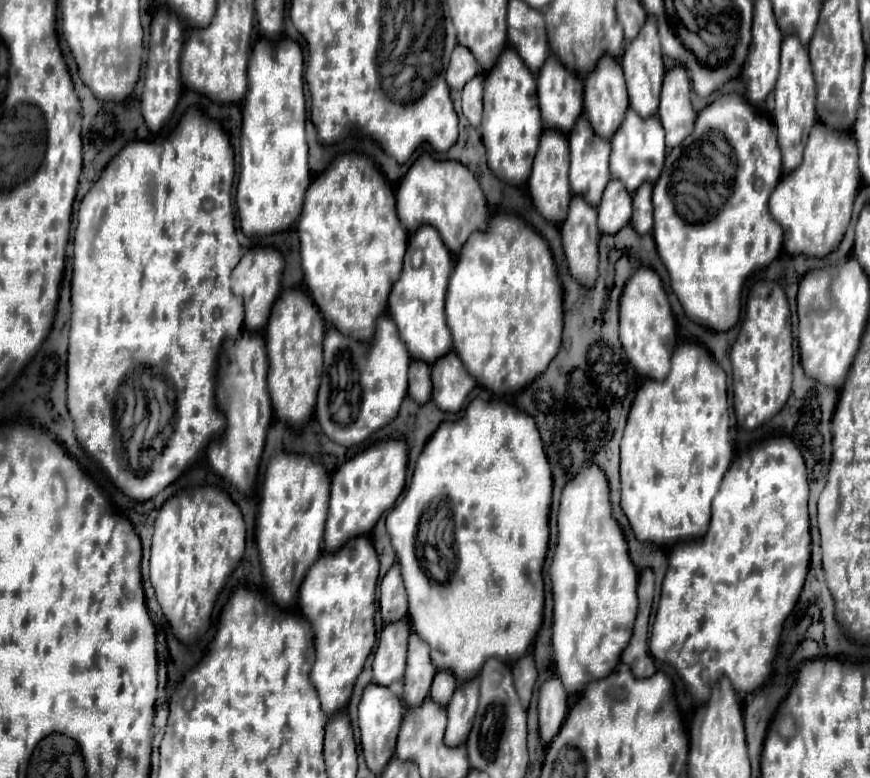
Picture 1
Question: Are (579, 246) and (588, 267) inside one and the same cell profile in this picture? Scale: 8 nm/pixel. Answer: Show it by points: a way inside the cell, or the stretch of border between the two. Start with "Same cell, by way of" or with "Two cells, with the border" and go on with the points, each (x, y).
Same cell, by way of (580, 262)

